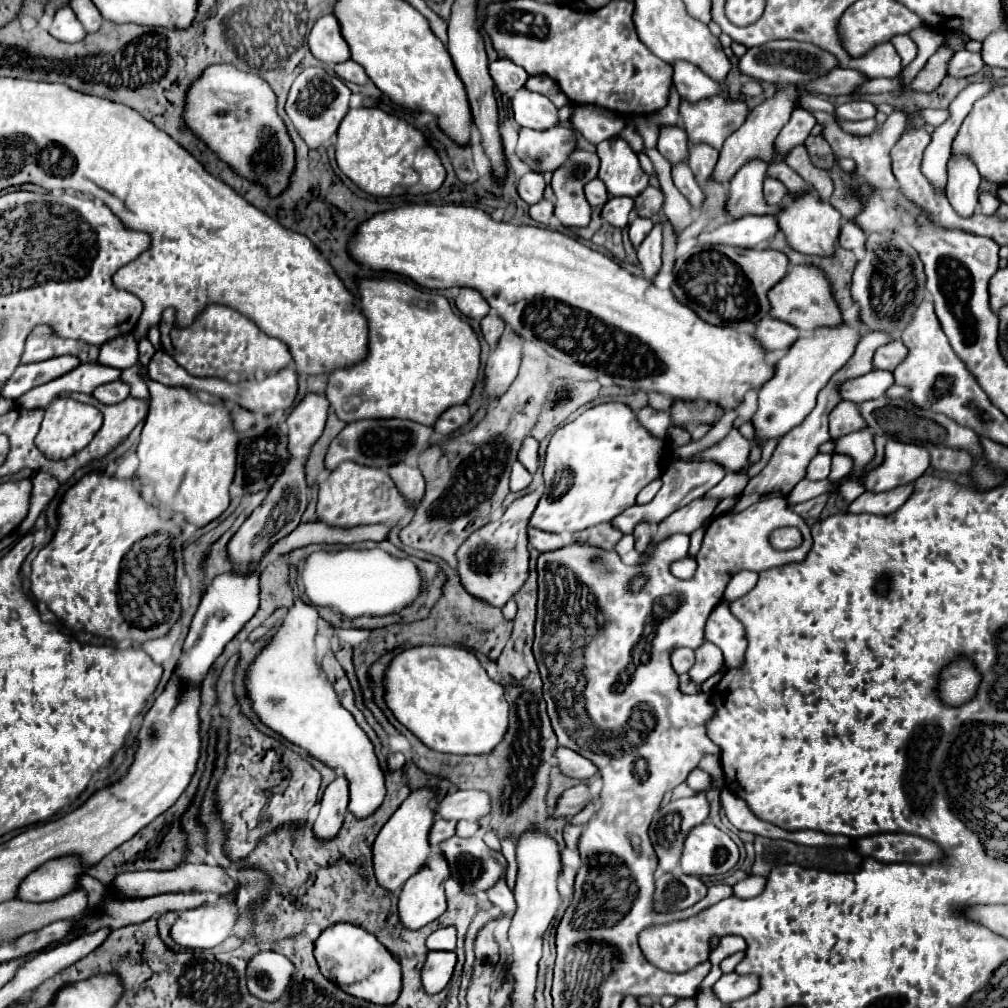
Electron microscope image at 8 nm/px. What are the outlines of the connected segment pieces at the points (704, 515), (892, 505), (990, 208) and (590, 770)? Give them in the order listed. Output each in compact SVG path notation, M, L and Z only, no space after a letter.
M703 497L703 499L695 499L695 503L689 503L681 509L677 509L673 515L669 515L667 519L663 519L659 523L653 543L661 541L673 533L687 533L689 535L695 529L703 527L703 523L713 517L713 511L719 501L721 499L715 499L715 497Z
M901 485L901 487L895 487L895 489L883 491L883 493L865 491L863 495L859 495L849 505L849 513L871 513L871 515L887 517L909 499L911 491L913 491L911 485Z
M987 192L980 193L979 202L982 205L983 213L987 216L995 214L1000 204L996 197Z
M559 747L555 757L559 761L559 769L569 777L593 777L599 773L599 769L589 759L585 759L583 755L579 755L571 749Z

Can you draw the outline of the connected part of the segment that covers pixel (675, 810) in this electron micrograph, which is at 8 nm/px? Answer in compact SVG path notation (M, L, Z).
M697 793L689 799L671 801L667 807L655 813L649 835L659 857L659 867L663 871L673 871L679 865L687 833L695 825L705 823L707 817L709 801L705 799L705 793Z

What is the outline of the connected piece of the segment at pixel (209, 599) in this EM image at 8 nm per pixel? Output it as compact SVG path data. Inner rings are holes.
M225 573L225 575L215 577L209 583L209 587L201 599L201 605L193 617L189 635L185 639L183 653L181 653L181 659L177 663L181 679L185 683L201 681L207 675L211 663L221 655L223 647L255 615L257 607L259 607L259 577L257 575L243 577L237 573Z

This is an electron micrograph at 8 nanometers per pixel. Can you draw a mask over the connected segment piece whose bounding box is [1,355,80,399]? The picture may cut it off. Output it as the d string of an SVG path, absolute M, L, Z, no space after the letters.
M63 355L51 357L39 363L29 363L29 365L19 365L11 379L5 383L1 395L7 399L17 399L25 391L39 387L43 383L49 383L57 377L68 373L80 364L78 357L74 355Z

